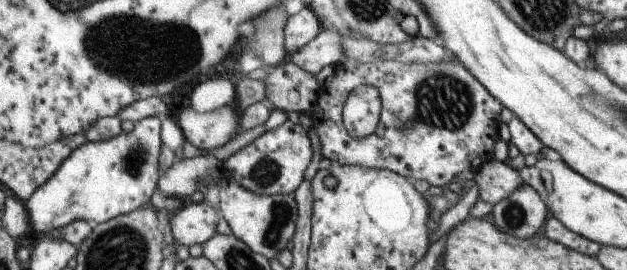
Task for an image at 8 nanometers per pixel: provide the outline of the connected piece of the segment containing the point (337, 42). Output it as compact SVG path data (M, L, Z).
M321 28L321 32L297 52L286 52L286 60L315 77L321 68L345 61L340 34Z

